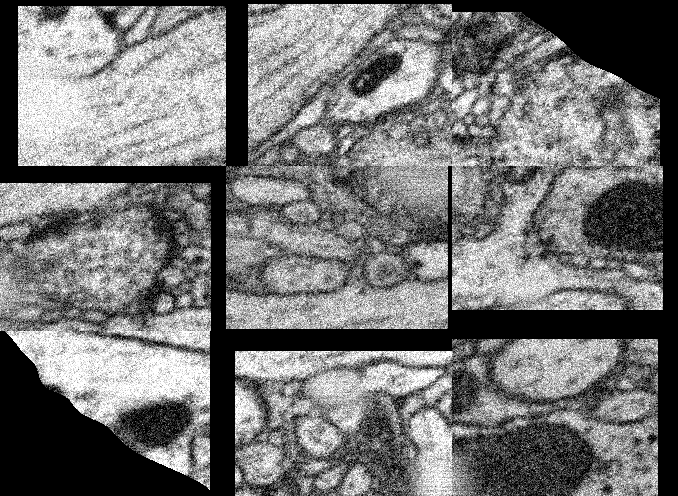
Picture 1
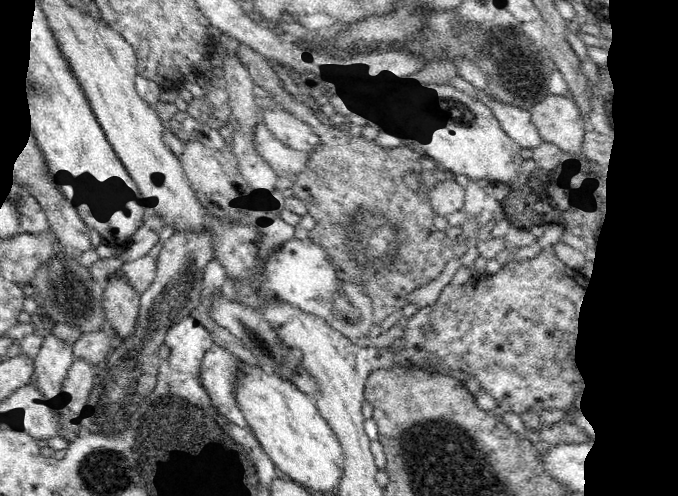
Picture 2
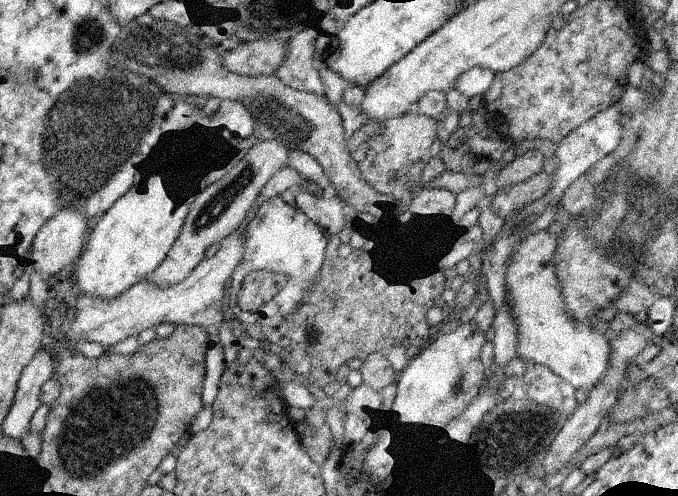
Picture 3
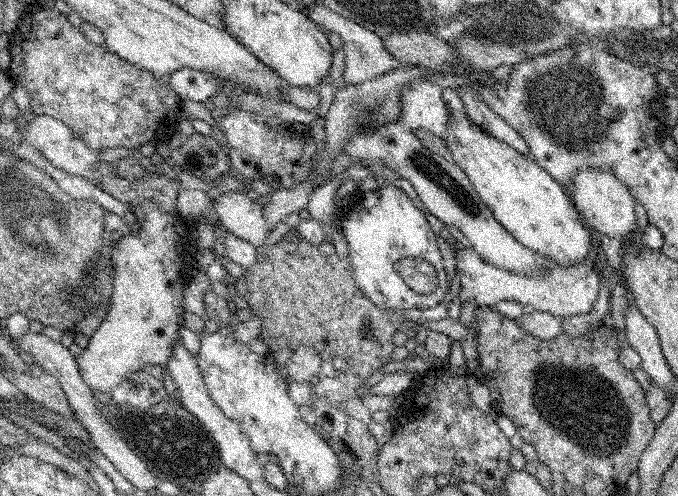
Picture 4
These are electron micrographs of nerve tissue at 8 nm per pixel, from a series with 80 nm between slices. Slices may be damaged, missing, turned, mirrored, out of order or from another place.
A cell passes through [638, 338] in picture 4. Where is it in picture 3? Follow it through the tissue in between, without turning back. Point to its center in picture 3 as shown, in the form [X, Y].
[16, 426]

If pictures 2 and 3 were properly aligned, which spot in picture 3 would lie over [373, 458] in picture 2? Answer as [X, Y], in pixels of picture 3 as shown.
[116, 342]

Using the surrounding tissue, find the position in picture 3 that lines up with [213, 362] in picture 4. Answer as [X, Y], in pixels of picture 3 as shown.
[467, 359]

